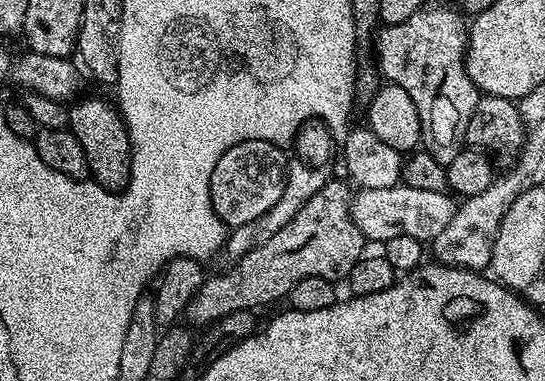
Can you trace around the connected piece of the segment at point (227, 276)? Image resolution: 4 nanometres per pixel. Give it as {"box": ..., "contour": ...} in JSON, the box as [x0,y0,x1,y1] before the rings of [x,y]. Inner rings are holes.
{"box":[187,181,366,325],"contour":[[[328,181],[322,185],[318,193],[294,214],[294,219],[278,230],[270,241],[235,260],[229,271],[221,275],[209,274],[190,301],[187,322],[211,325],[236,310],[252,311],[279,299],[281,302],[290,289],[302,281],[302,277],[322,277],[333,281],[347,277],[350,269],[354,269],[356,262],[365,254],[366,240],[352,219],[349,184],[344,183]]]}

